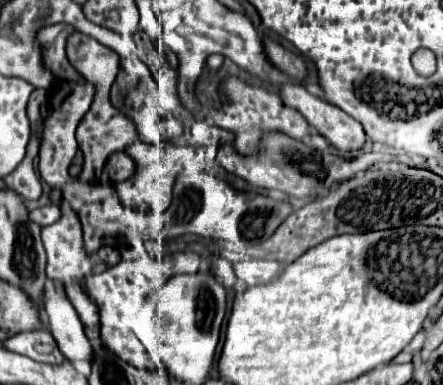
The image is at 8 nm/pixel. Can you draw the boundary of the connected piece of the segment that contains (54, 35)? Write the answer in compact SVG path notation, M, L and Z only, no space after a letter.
M53 24L41 30L39 42L41 50L45 56L45 64L57 78L67 78L67 80L77 80L77 70L69 64L65 56L65 44L67 38L75 32L73 26L69 24Z

